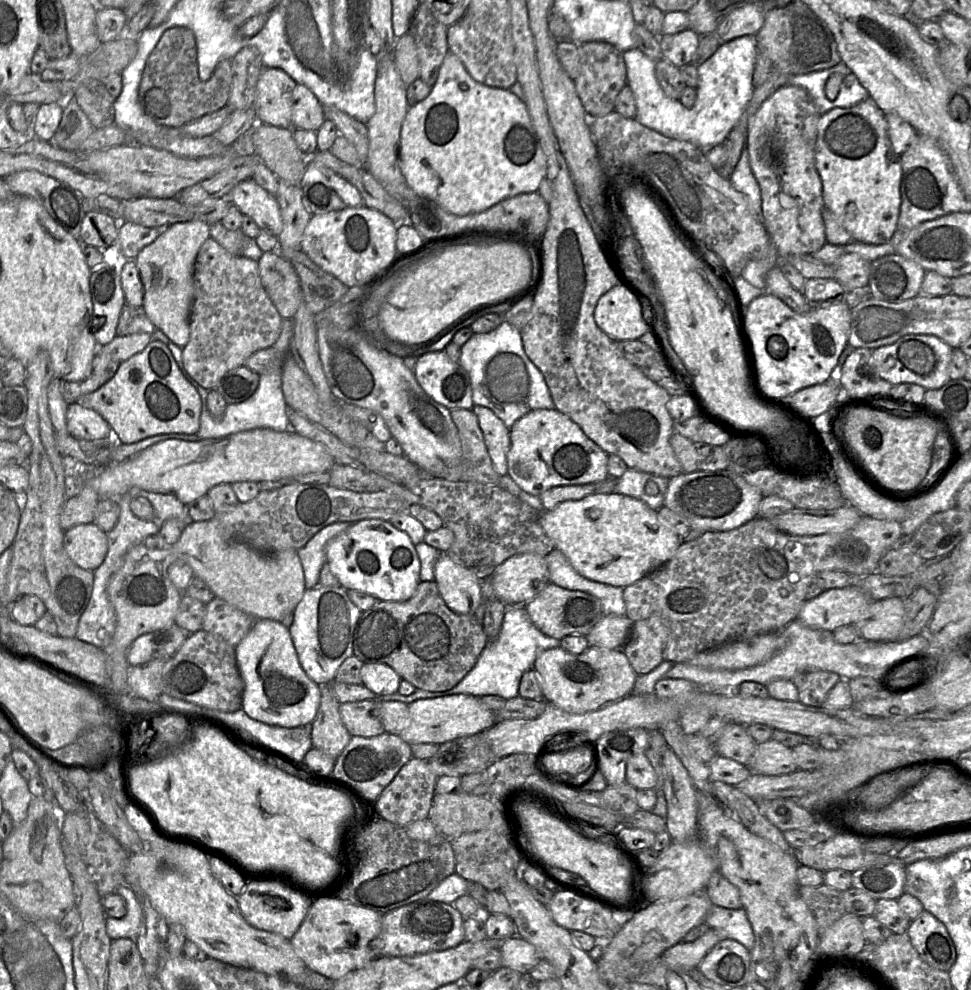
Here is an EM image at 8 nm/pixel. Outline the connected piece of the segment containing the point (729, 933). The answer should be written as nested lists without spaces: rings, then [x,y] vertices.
[[[712,906],[707,913],[704,923],[711,928],[720,930],[724,938],[736,940],[751,951],[755,944],[752,925],[743,908],[728,909]]]

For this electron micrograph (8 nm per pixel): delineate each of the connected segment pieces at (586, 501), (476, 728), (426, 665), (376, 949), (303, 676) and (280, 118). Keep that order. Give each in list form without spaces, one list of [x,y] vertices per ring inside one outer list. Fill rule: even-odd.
[[[609,493],[560,503],[539,514],[539,522],[571,566],[590,580],[624,588],[668,562],[681,537],[663,522],[657,511],[631,496]]]
[[[468,694],[418,699],[408,704],[408,708],[410,724],[399,733],[399,736],[409,744],[433,743],[439,745],[485,731],[496,723],[496,714],[485,707],[479,697]]]
[[[420,581],[415,593],[405,601],[377,601],[363,611],[354,632],[353,655],[363,663],[384,663],[417,689],[441,692],[455,687],[475,666],[489,642],[475,614],[457,614],[443,600],[437,583]]]
[[[424,898],[383,914],[380,934],[369,943],[371,959],[442,951],[465,941],[464,917],[453,904]]]
[[[257,619],[235,647],[235,656],[244,683],[242,708],[251,718],[289,728],[312,724],[320,704],[321,688],[303,670],[289,627],[281,621]]]
[[[265,67],[257,82],[253,106],[258,123],[290,128],[291,97],[296,85],[282,69]]]

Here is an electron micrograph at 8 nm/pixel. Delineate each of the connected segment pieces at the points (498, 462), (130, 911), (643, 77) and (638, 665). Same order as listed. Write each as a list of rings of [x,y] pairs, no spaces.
[[[473,405],[472,410],[477,416],[485,445],[496,472],[500,476],[506,475],[508,473],[506,457],[510,447],[509,429],[489,408]]]
[[[122,883],[115,891],[125,901],[126,914],[122,918],[106,918],[106,932],[114,940],[119,938],[136,939],[140,931],[142,907],[134,890]]]
[[[745,35],[723,43],[712,57],[698,66],[697,99],[691,109],[664,93],[655,75],[656,63],[638,47],[624,52],[627,84],[636,101],[634,119],[665,137],[691,142],[703,150],[721,144],[738,123],[753,95],[757,58],[754,36]]]
[[[658,616],[633,622],[622,651],[638,675],[647,674],[661,664],[668,635],[667,626]]]

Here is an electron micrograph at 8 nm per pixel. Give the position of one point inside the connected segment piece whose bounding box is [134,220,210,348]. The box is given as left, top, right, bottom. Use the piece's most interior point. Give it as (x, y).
(166, 266)

